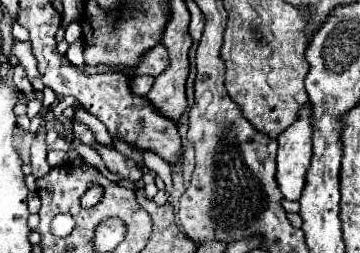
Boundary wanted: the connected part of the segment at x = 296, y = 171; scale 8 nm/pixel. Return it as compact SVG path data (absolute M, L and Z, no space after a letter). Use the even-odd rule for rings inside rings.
M311 103L299 109L297 121L289 125L279 137L277 149L277 183L285 199L297 201L305 185L305 173L311 165L313 149L313 125L311 125Z

